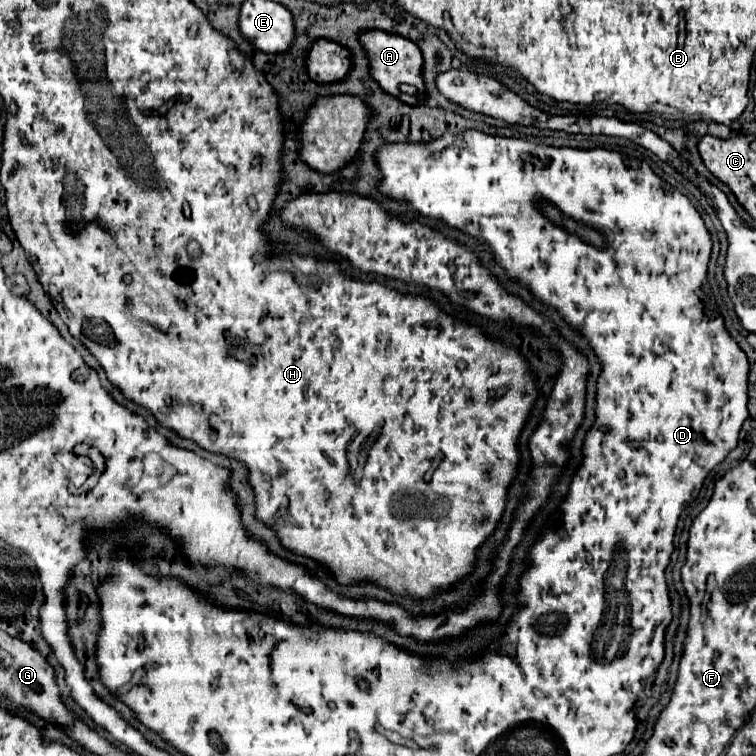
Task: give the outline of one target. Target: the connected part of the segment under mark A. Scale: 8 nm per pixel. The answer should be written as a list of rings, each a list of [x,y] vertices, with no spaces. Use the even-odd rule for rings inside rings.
[[[362,30],[358,34],[360,44],[366,50],[368,56],[368,74],[374,82],[380,84],[380,88],[384,92],[388,92],[390,96],[406,102],[406,104],[416,104],[418,100],[424,98],[424,84],[422,84],[422,52],[420,48],[400,36],[400,34],[390,34],[384,30]]]

